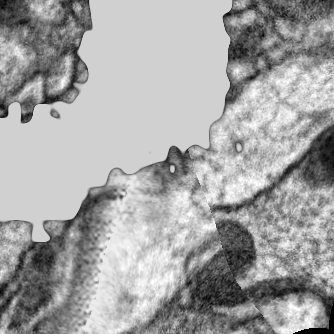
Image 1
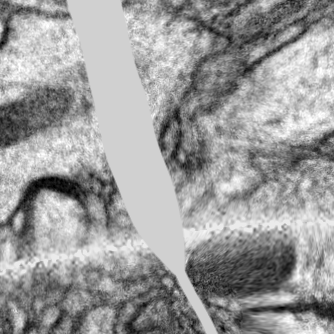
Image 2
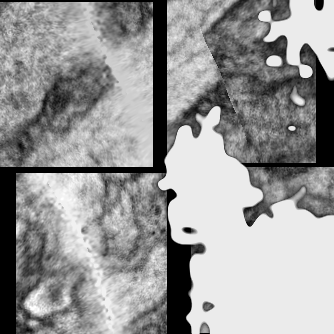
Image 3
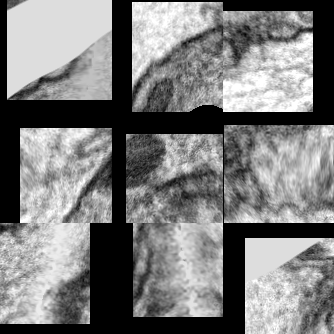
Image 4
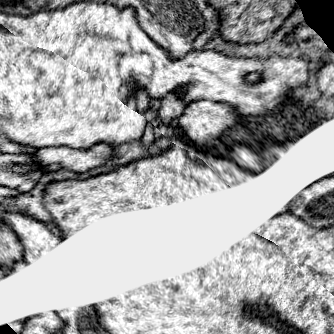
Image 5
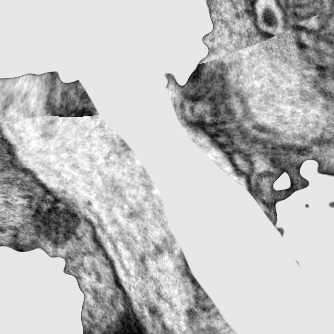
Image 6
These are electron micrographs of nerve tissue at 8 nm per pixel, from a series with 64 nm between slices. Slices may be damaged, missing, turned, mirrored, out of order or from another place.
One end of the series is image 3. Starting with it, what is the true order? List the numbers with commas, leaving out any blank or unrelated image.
3, 6, 4, 1, 5, 2

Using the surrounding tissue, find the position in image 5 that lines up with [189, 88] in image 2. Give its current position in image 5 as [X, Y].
[115, 155]

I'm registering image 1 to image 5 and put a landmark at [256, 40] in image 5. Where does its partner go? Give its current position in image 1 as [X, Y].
[152, 330]

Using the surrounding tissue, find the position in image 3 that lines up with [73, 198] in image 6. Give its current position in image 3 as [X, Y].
[197, 85]

